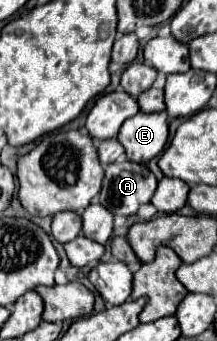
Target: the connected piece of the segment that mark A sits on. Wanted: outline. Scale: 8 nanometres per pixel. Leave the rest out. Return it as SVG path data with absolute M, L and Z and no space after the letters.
M115 161L105 169L99 203L113 215L135 215L139 205L149 203L157 189L155 175L139 163Z

